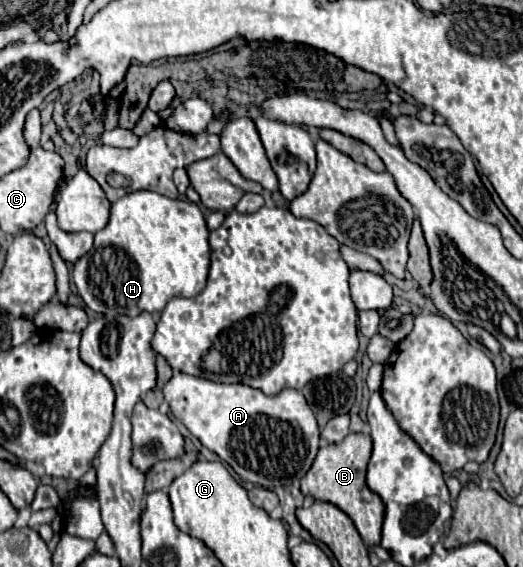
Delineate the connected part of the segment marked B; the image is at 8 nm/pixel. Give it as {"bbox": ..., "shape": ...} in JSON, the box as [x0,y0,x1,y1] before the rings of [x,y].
{"bbox":[302,433,384,547],"shape":[[[350,433],[342,443],[320,447],[312,469],[302,477],[302,493],[316,501],[326,501],[342,509],[356,525],[364,545],[374,547],[380,543],[384,503],[366,487],[366,465],[372,455],[372,439],[362,433]]]}

